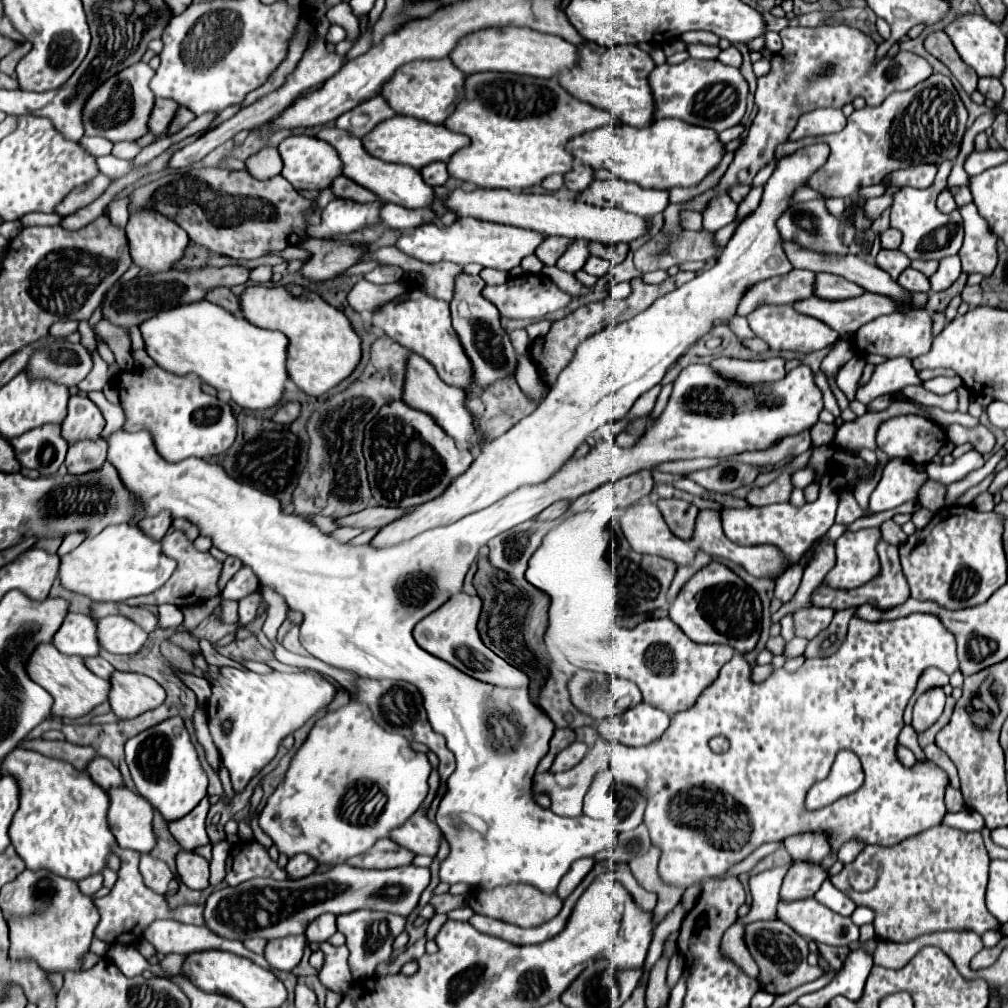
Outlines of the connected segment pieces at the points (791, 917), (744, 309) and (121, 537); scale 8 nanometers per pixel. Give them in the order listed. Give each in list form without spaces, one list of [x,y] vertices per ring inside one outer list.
[[[814,897],[794,903],[778,903],[778,919],[788,923],[802,937],[814,939],[816,943],[848,947],[860,937],[860,929],[850,917],[830,911]]]
[[[792,269],[786,275],[770,277],[746,291],[738,305],[738,315],[748,315],[762,305],[786,305],[812,297],[814,273],[806,269]]]
[[[112,525],[100,535],[84,539],[80,547],[62,557],[60,581],[66,589],[82,593],[92,601],[126,601],[138,595],[150,595],[174,573],[174,559],[162,551],[162,543],[150,539],[138,525]]]

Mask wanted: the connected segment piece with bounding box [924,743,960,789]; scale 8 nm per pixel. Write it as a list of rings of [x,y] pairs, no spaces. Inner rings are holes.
[[[930,743],[930,745],[926,745],[924,747],[924,755],[930,759],[930,761],[934,761],[934,763],[938,763],[948,775],[950,775],[950,783],[952,783],[952,787],[960,787],[960,777],[958,777],[958,769],[954,767],[954,761],[942,751],[942,749],[938,749],[934,743]]]

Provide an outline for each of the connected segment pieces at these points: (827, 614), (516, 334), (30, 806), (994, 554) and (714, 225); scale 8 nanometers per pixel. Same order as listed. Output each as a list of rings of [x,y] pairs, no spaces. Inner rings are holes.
[[[810,607],[810,609],[796,611],[794,613],[796,635],[804,639],[812,639],[830,625],[832,617],[834,617],[834,611],[828,607]]]
[[[525,329],[510,331],[510,339],[512,339],[514,349],[516,349],[520,355],[528,355],[528,347],[530,347],[532,341],[530,341],[530,337],[528,337]]]
[[[16,747],[4,759],[2,773],[16,775],[20,783],[20,809],[8,833],[26,869],[46,869],[54,875],[82,881],[106,867],[106,859],[116,843],[106,819],[110,797],[86,771],[74,771],[70,763]]]
[[[964,505],[944,507],[932,517],[920,535],[908,537],[900,547],[900,561],[912,597],[932,599],[946,609],[980,605],[1006,583],[1002,515],[994,511],[980,513],[974,511],[974,507]]]
[[[722,195],[722,197],[714,199],[710,203],[710,207],[702,213],[702,217],[704,217],[704,229],[710,231],[710,233],[714,233],[714,231],[722,229],[724,225],[732,223],[734,217],[736,217],[736,207],[738,205],[728,195]]]

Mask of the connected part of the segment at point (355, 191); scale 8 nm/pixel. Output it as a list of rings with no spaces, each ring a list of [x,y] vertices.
[[[344,175],[342,177],[336,177],[330,189],[340,199],[350,199],[350,201],[356,201],[356,203],[372,203],[372,201],[380,201],[382,203],[382,199],[378,195],[374,195],[370,189],[354,183],[352,179],[348,179]]]

